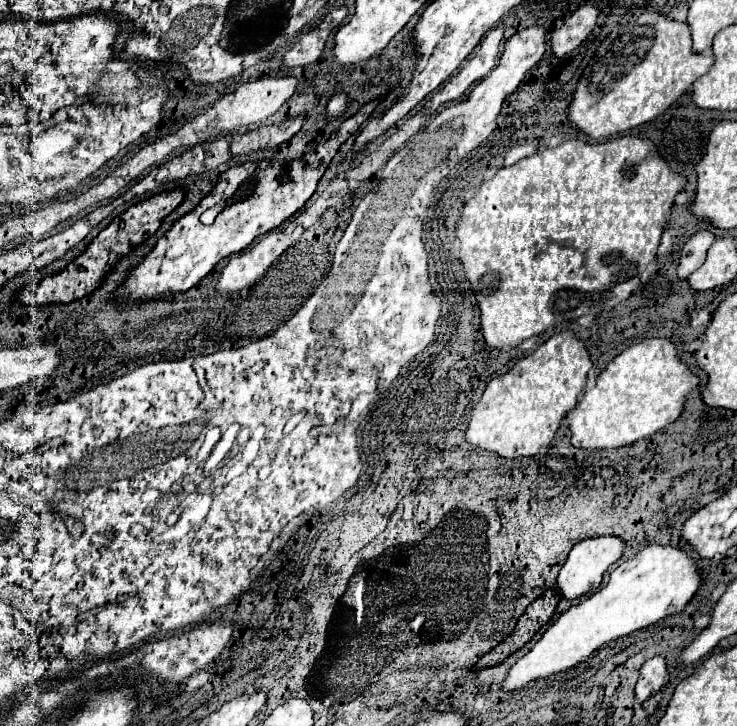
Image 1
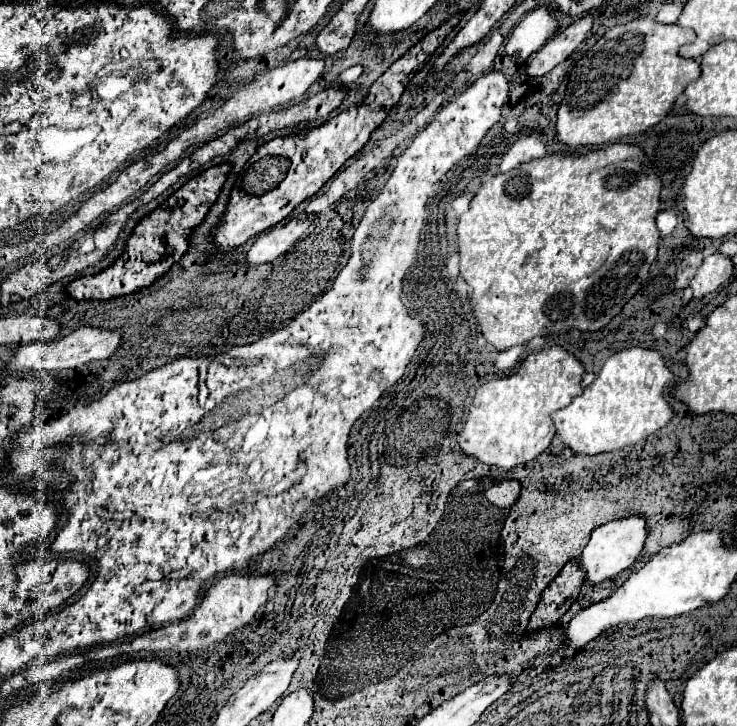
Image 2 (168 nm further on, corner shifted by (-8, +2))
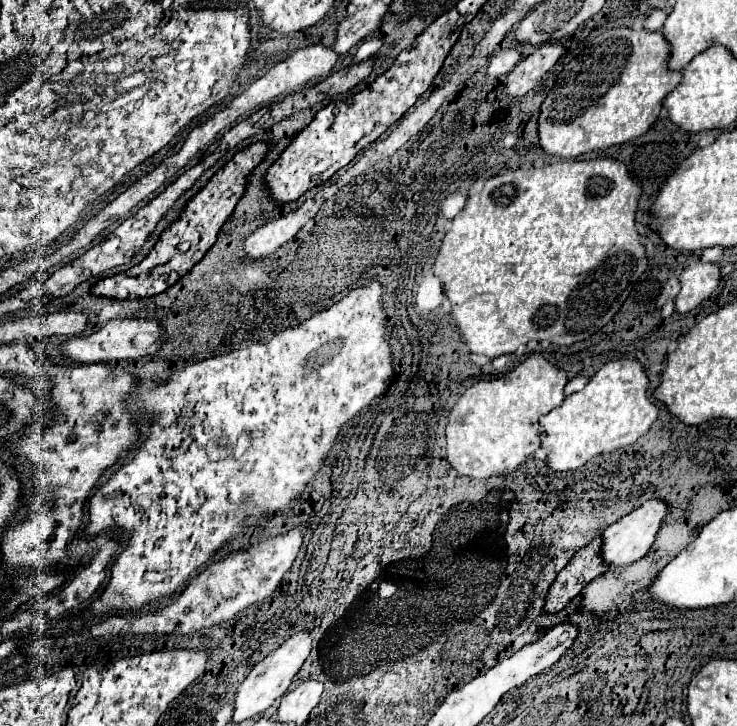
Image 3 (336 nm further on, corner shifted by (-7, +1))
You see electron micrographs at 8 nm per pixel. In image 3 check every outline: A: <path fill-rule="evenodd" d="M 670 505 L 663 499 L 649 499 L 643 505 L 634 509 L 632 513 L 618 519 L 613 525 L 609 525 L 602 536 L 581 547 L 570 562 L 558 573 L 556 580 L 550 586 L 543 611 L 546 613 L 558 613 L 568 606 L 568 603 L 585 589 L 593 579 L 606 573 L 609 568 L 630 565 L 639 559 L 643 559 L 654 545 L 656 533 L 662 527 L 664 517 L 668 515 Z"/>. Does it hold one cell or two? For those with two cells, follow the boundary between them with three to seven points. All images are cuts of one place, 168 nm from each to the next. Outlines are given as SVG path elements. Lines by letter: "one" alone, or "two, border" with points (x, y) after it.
A: two, border (602, 536), (601, 556), (610, 566)

